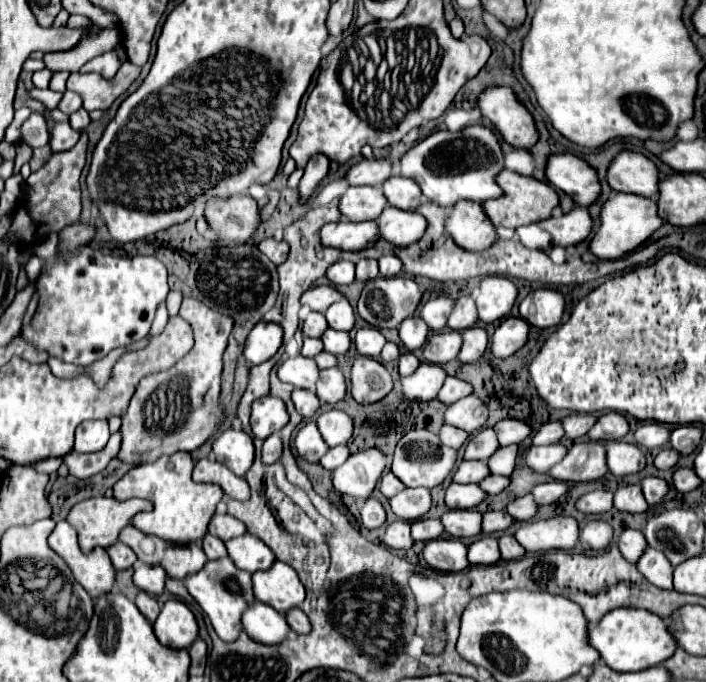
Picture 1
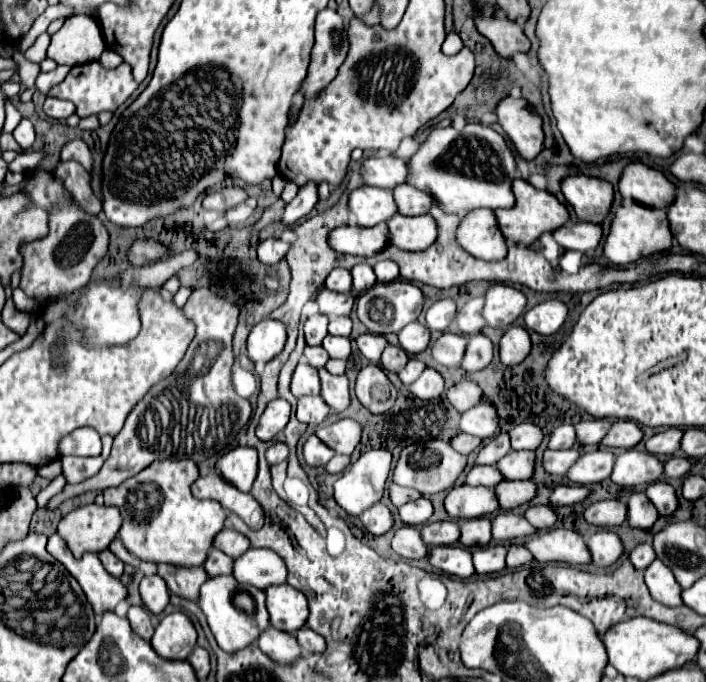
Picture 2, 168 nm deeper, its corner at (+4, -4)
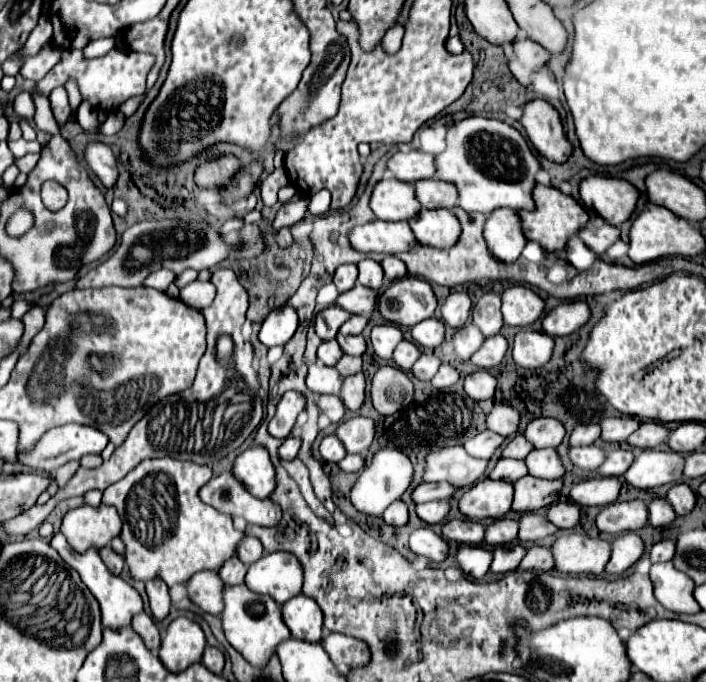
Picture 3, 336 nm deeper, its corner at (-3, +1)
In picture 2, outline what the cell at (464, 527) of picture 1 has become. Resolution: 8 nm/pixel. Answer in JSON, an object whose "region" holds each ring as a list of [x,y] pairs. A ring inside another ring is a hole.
{"region":[[[476,517],[476,519],[460,519],[460,543],[464,547],[484,547],[490,543],[490,519]]]}

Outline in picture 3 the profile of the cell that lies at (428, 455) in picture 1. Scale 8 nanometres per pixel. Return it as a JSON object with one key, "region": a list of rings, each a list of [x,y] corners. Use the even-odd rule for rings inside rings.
{"region":[[[463,446],[441,448],[441,452],[429,452],[425,466],[425,482],[451,482],[457,488],[469,488],[479,482],[487,470],[487,460],[473,458]]]}

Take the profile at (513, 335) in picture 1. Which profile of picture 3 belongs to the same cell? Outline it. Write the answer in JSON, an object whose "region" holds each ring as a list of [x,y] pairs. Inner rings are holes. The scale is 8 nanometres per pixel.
{"region":[[[521,330],[513,342],[513,358],[521,368],[541,368],[551,360],[555,340],[545,332]]]}

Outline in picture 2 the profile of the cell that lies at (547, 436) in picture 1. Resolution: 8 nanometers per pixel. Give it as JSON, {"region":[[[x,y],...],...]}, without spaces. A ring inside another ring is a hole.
{"region":[[[560,425],[550,433],[548,449],[568,449],[574,445],[574,441],[576,441],[574,427],[572,425]]]}

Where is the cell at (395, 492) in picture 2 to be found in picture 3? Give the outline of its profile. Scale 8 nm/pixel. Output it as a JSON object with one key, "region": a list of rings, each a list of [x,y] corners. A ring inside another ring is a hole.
{"region":[[[423,482],[413,490],[413,500],[419,502],[431,502],[431,500],[449,500],[457,492],[457,486],[449,482]]]}

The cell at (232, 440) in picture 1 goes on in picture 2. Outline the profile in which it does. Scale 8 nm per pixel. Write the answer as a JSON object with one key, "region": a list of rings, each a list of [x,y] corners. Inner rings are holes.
{"region":[[[234,447],[226,455],[222,455],[216,461],[214,471],[228,479],[234,487],[248,493],[252,487],[252,481],[256,479],[258,469],[258,455],[254,447]]]}

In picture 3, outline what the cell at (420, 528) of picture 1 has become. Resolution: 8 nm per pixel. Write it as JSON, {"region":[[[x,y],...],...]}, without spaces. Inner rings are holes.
{"region":[[[451,520],[443,526],[443,538],[465,546],[479,546],[485,540],[485,524],[477,520]]]}

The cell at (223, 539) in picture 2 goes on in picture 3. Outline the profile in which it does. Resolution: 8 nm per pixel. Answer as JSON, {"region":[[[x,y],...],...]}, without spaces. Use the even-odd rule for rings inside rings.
{"region":[[[245,536],[245,540],[237,548],[237,556],[243,564],[249,566],[249,564],[253,564],[255,560],[259,560],[263,556],[263,546],[253,536]]]}

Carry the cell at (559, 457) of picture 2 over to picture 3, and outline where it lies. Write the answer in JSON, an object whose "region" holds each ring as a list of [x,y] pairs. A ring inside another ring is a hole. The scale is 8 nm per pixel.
{"region":[[[581,446],[569,450],[571,462],[583,470],[597,470],[603,464],[605,456],[607,456],[605,450],[599,446]]]}

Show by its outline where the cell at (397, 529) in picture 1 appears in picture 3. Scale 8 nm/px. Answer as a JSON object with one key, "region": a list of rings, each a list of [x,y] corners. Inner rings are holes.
{"region":[[[431,528],[415,530],[409,538],[409,546],[415,554],[421,554],[431,562],[443,562],[449,556],[449,542],[435,534]]]}

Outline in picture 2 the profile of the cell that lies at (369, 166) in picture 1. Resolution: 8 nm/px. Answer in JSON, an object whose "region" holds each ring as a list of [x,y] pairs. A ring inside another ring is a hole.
{"region":[[[376,155],[362,163],[360,175],[364,185],[380,187],[380,189],[394,189],[400,183],[406,183],[406,159],[398,159],[392,155]]]}

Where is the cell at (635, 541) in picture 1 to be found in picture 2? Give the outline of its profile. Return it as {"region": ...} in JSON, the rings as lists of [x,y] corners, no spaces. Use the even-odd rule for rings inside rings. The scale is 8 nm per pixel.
{"region":[[[640,543],[640,545],[636,545],[636,547],[630,551],[628,559],[630,559],[630,563],[632,563],[636,569],[646,569],[646,567],[656,559],[656,553],[654,553],[654,549],[652,549],[650,543]]]}

